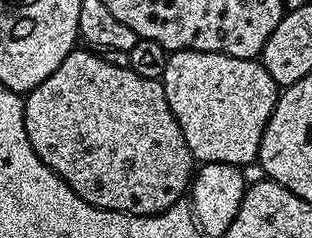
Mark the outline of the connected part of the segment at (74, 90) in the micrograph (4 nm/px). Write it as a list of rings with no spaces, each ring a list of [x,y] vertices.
[[[90,49],[70,51],[54,73],[47,77],[42,84],[36,85],[29,91],[24,99],[24,129],[28,133],[28,141],[32,145],[32,149],[40,157],[40,161],[51,167],[84,201],[105,211],[122,211],[126,215],[158,215],[162,211],[168,210],[173,203],[179,202],[187,194],[192,172],[196,167],[196,160],[184,141],[184,133],[168,105],[168,97],[164,93],[161,82],[157,79],[149,80],[146,77],[140,77],[129,67],[117,68],[116,65],[110,65],[102,59],[101,54]]]

